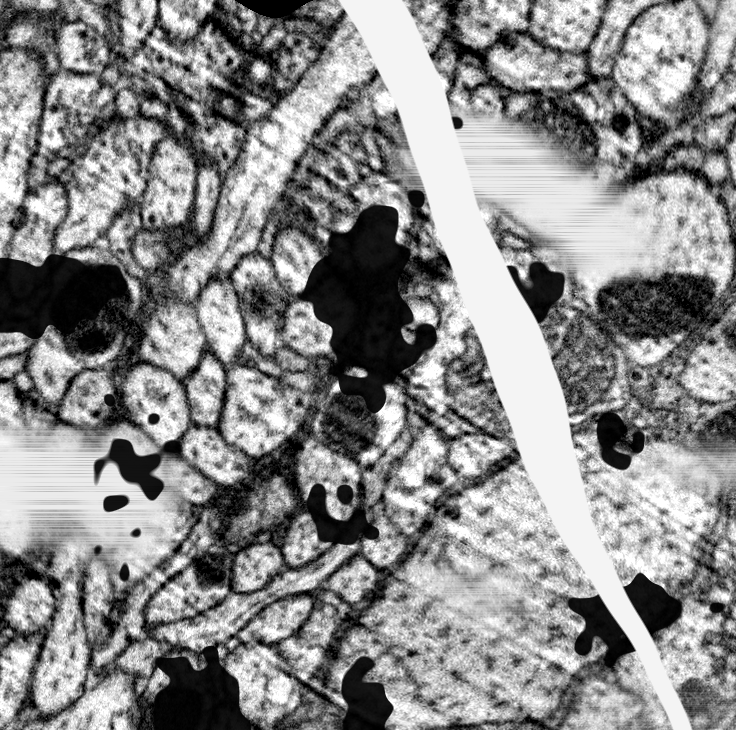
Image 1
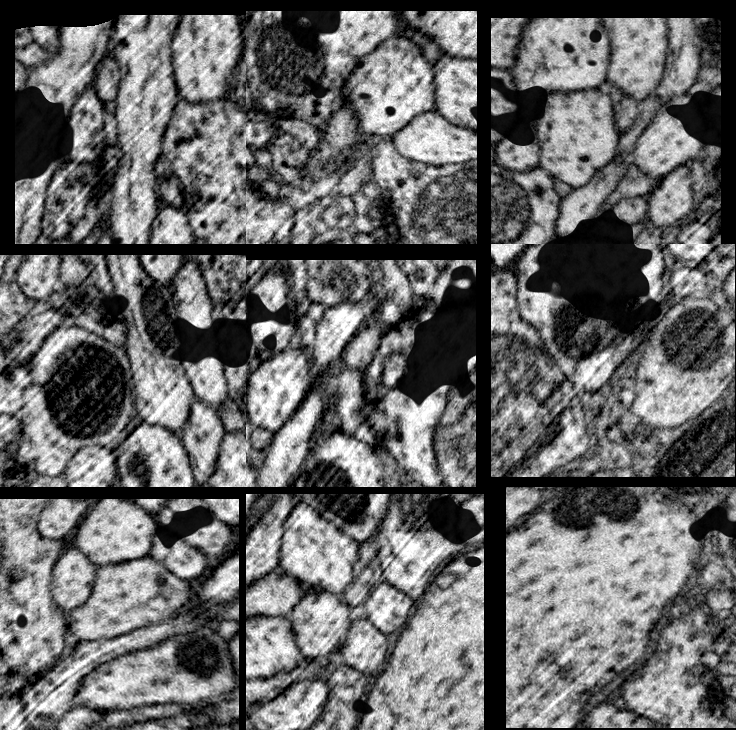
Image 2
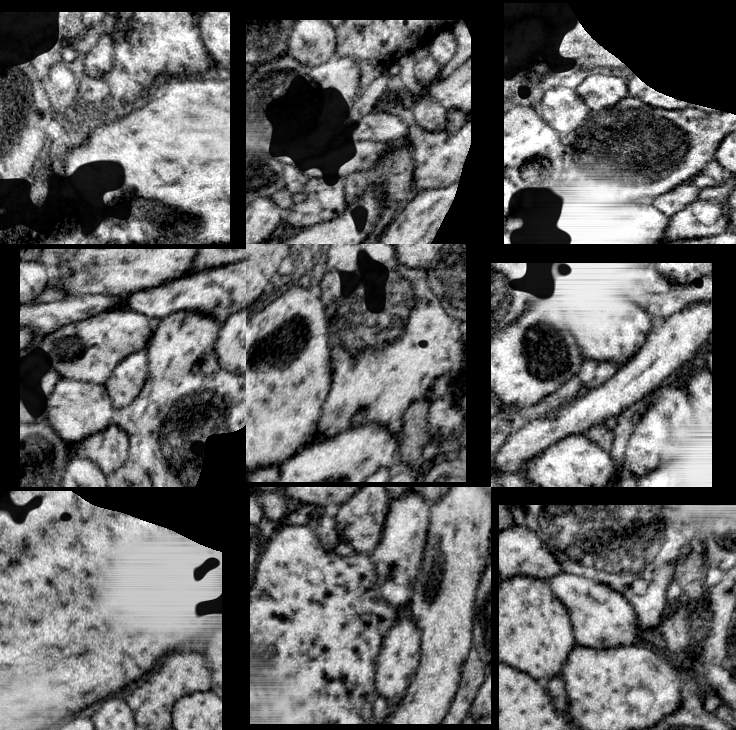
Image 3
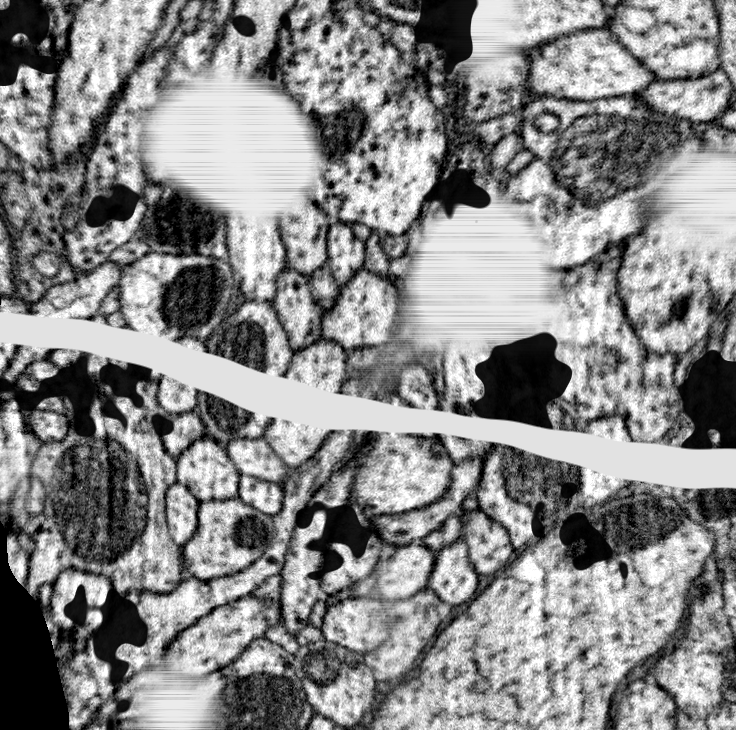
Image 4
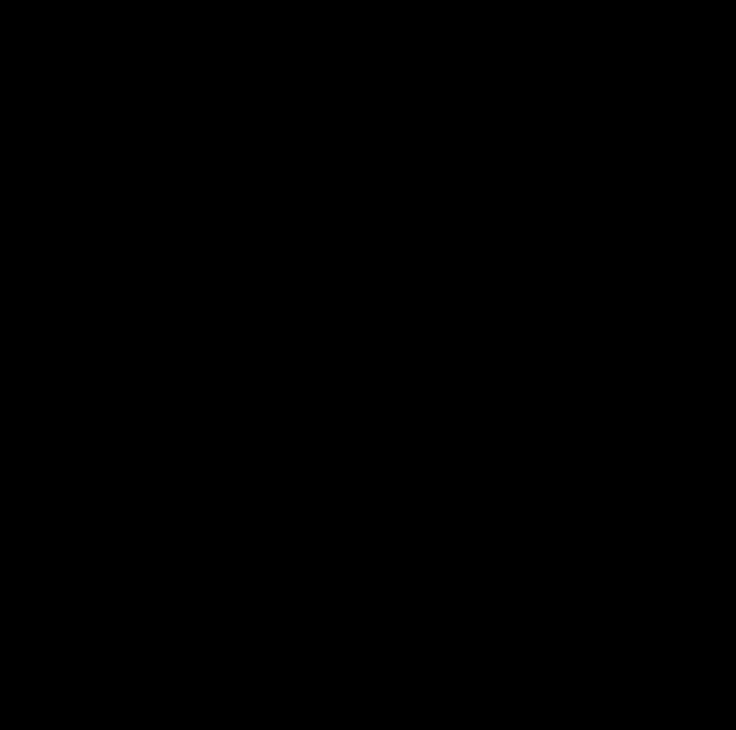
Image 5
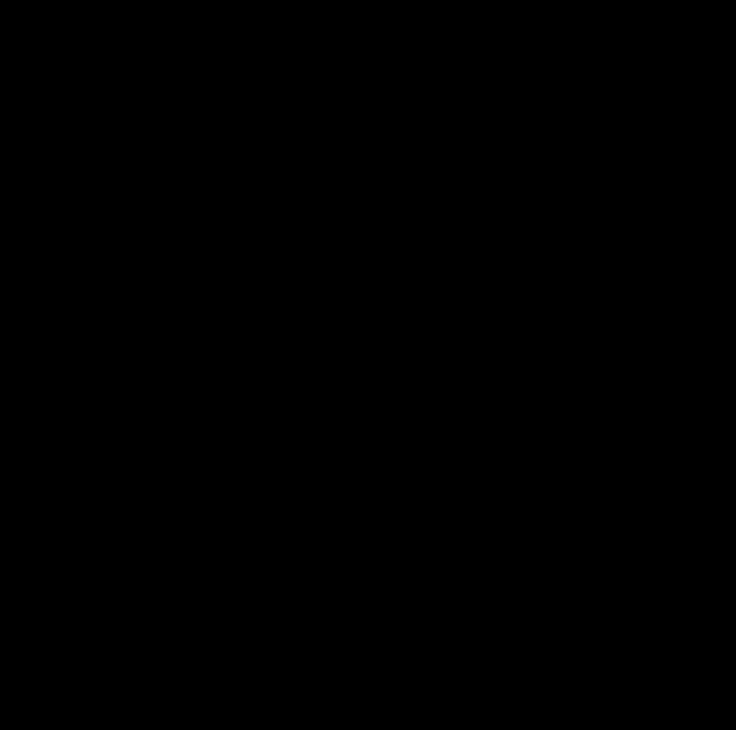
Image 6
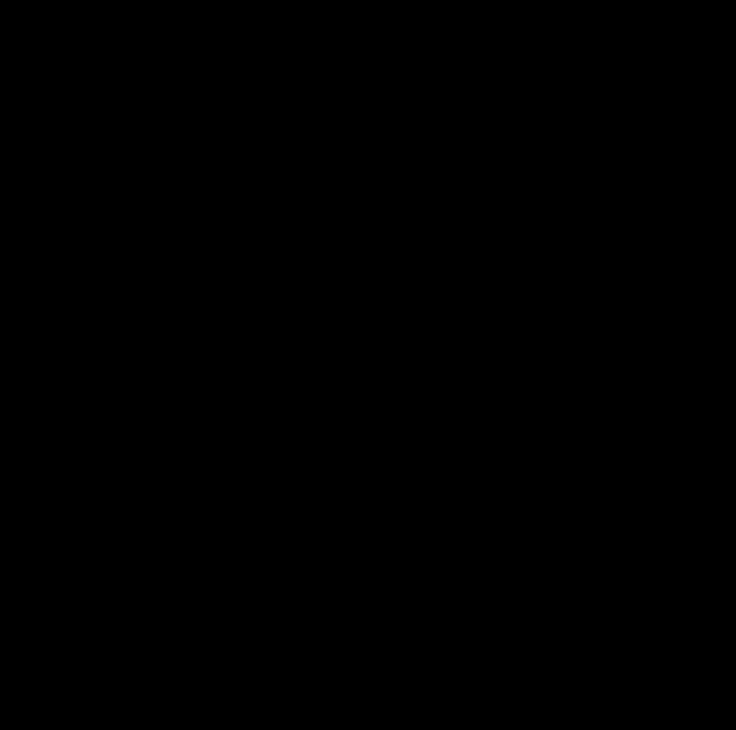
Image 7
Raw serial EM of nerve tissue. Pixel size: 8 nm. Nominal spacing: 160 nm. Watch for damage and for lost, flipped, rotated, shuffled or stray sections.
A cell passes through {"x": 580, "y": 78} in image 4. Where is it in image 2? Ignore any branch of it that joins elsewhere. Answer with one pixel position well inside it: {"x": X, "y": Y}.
{"x": 430, "y": 140}

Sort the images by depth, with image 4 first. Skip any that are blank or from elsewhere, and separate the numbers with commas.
4, 3, 2, 1

